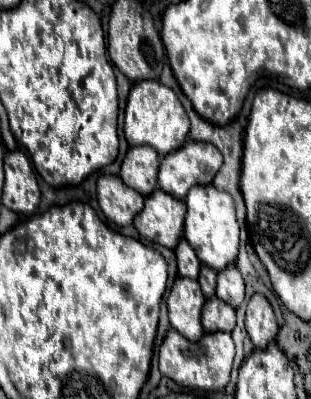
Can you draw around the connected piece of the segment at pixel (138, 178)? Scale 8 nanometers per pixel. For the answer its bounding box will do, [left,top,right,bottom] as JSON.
[119,146,159,196]

